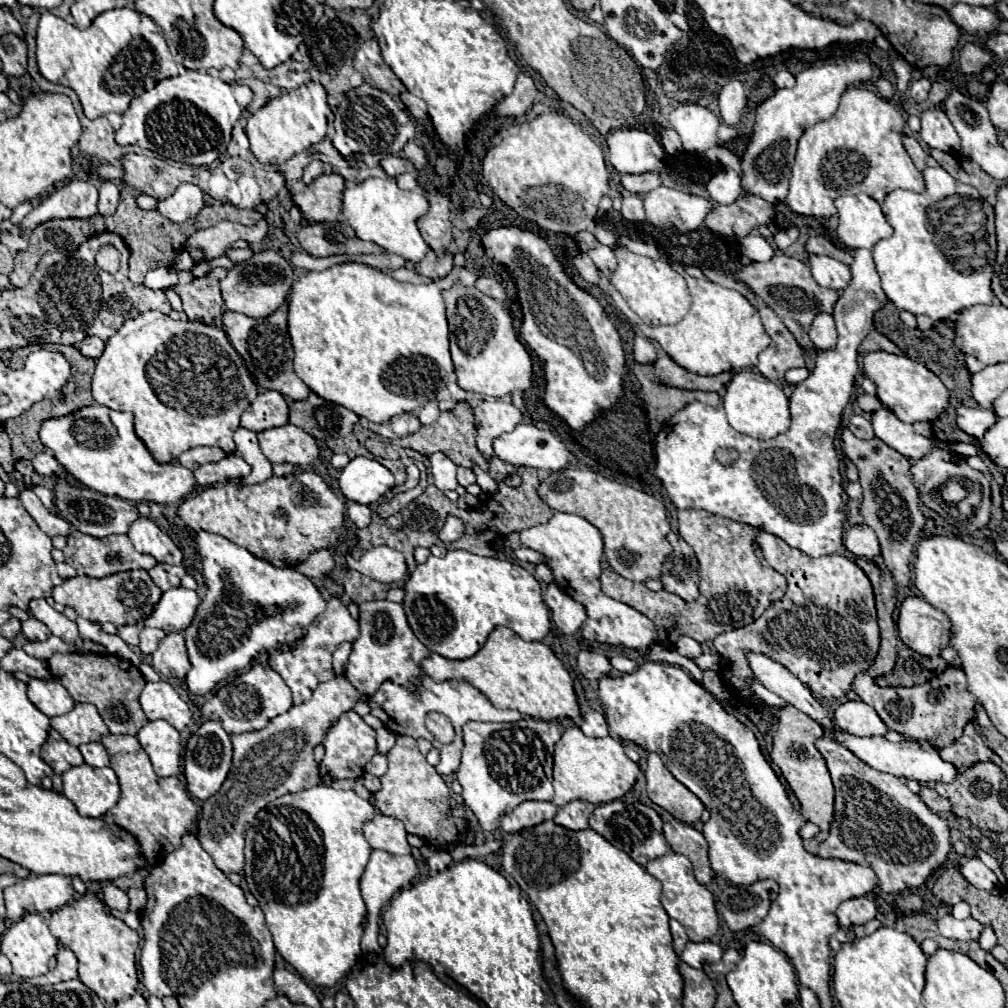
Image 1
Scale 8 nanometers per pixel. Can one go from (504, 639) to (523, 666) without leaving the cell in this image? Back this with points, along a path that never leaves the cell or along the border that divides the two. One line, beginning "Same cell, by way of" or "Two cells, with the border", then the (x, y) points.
Same cell, by way of (514, 658)

